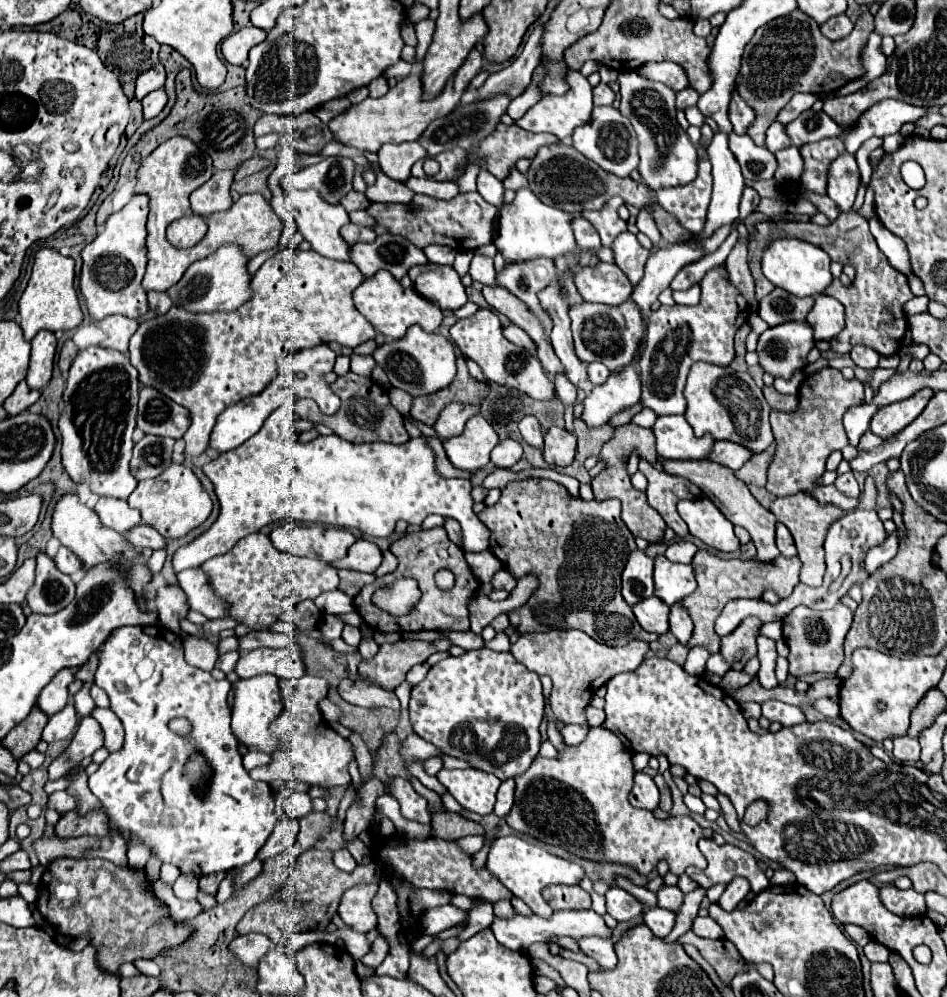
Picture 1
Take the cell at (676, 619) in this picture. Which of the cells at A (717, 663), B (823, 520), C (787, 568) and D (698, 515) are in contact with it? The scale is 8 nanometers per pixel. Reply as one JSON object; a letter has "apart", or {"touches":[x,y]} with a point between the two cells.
{"A":"apart","B":"apart","C":{"touches":[691,621]},"D":"apart"}

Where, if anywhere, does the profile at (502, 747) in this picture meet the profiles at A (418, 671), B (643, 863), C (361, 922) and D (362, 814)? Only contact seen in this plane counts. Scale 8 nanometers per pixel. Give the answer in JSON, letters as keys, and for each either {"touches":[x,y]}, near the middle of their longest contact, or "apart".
{"A":{"touches":[423,678]},"B":{"touches":[527,768]},"C":"apart","D":"apart"}

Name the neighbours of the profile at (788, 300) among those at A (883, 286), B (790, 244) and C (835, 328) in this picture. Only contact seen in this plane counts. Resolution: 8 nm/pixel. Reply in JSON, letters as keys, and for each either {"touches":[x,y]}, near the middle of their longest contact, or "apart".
{"A":{"touches":[767,294]},"B":{"touches":[792,293]},"C":{"touches":[810,309]}}

